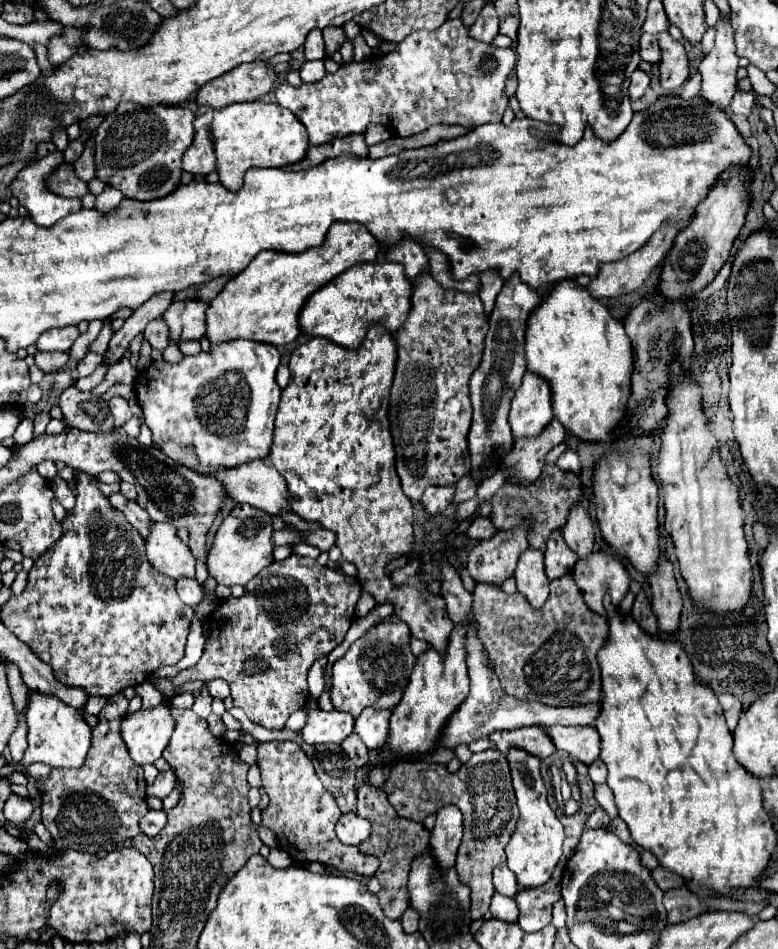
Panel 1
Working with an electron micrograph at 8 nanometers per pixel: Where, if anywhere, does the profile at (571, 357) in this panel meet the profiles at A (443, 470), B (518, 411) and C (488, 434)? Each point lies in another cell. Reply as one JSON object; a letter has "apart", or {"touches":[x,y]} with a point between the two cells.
{"A":"apart","B":{"touches":[550,388]},"C":{"touches":[524,334]}}

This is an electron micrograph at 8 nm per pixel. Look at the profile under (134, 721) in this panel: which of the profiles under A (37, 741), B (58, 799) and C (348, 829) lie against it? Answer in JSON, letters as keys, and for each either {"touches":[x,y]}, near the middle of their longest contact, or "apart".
{"A":"apart","B":{"touches":[125,743]},"C":"apart"}

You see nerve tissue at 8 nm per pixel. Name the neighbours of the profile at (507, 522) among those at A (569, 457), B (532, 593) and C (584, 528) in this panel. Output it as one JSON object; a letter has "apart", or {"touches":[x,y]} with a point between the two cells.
{"A":{"touches":[564,469]},"B":{"touches":[537,549]},"C":{"touches":[568,510]}}

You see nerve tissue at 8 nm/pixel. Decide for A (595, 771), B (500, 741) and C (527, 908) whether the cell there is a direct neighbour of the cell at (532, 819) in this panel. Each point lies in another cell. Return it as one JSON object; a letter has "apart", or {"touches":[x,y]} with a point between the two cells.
{"A":"apart","B":{"touches":[526,751]},"C":{"touches":[536,886]}}

